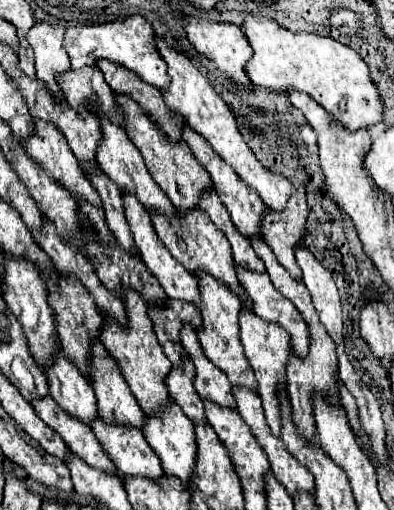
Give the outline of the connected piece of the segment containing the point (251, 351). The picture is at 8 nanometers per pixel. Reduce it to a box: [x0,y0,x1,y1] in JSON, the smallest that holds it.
[240,305,290,435]

